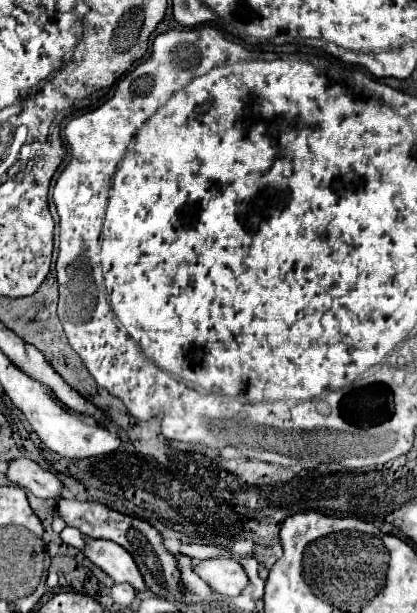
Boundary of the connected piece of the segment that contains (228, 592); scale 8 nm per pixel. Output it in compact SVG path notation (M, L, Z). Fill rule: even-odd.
M214 558L214 560L200 560L196 564L196 574L204 582L212 586L222 596L238 596L248 586L248 574L234 558Z

